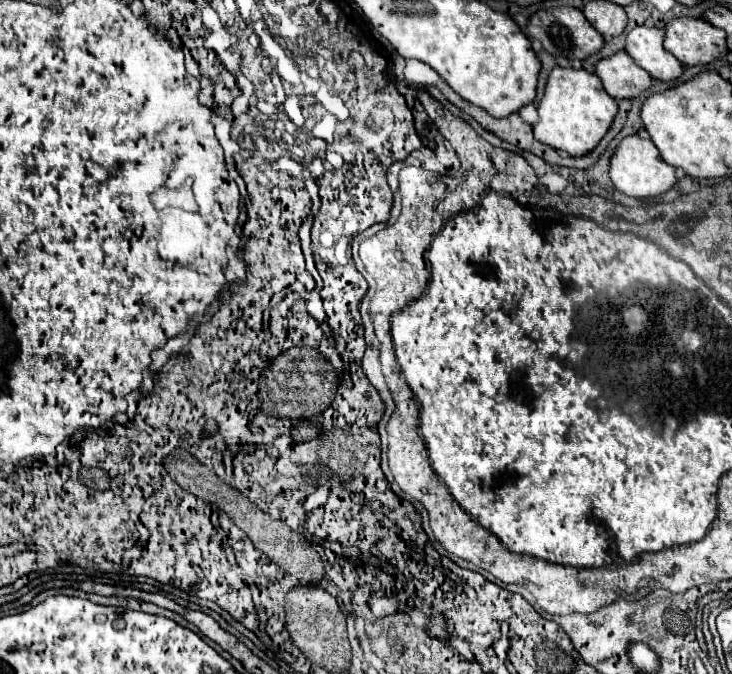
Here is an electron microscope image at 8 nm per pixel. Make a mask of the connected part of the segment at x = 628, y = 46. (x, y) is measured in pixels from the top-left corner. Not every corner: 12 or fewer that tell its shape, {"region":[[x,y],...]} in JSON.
{"region":[[637,26],[625,52],[655,80],[671,82],[683,66],[663,48],[663,30]]}

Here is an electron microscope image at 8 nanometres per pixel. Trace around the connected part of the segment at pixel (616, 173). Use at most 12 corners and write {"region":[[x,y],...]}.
{"region":[[625,136],[609,178],[633,198],[663,194],[677,182],[657,146]]}

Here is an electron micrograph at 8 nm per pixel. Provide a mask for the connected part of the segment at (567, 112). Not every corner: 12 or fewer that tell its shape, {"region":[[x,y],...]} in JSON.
{"region":[[555,66],[533,134],[571,156],[591,152],[617,102],[583,68]]}

